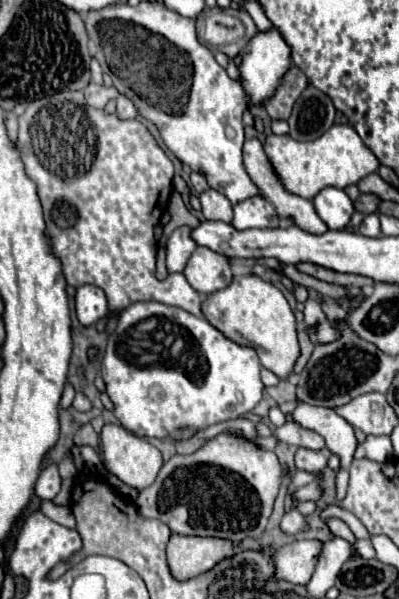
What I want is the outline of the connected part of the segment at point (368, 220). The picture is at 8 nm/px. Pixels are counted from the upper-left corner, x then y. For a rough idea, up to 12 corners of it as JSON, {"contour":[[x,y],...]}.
{"contour":[[367,214],[359,226],[359,234],[381,236],[379,216]]}

